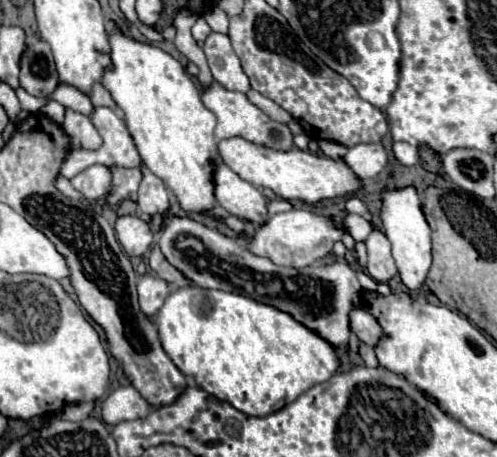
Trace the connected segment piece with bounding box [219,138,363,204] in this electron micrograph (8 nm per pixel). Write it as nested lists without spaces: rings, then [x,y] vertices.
[[[229,138],[219,144],[219,156],[235,174],[253,186],[269,188],[283,200],[301,200],[307,204],[317,204],[321,200],[347,198],[361,190],[361,178],[343,162],[325,156],[317,156],[309,150],[293,148],[289,152],[279,152],[273,148],[251,144],[243,138]]]

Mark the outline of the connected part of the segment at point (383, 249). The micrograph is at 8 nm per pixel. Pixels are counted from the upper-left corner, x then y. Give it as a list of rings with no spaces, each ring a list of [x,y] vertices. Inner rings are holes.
[[[379,230],[371,232],[371,236],[367,238],[367,254],[369,254],[367,274],[375,282],[389,282],[397,274],[397,266],[391,256],[389,240],[385,238],[383,232]]]

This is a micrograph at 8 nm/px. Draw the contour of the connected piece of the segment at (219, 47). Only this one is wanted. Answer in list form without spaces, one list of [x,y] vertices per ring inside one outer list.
[[[211,32],[205,40],[203,52],[207,56],[207,64],[211,68],[215,82],[235,92],[247,92],[251,88],[249,78],[243,74],[243,68],[239,64],[237,54],[231,48],[227,34]]]

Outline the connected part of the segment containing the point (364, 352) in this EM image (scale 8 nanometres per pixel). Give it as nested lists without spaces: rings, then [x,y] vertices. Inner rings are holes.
[[[361,344],[359,346],[359,356],[363,358],[363,362],[367,364],[367,366],[379,366],[379,362],[377,362],[377,356],[375,356],[375,350],[371,348],[371,346],[367,346],[367,344]]]

